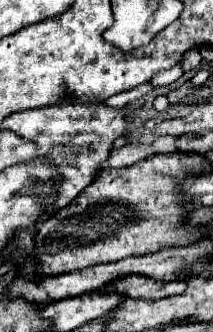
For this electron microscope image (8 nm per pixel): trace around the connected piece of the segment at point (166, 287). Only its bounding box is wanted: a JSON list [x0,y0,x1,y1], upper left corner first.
[112,275,186,299]

